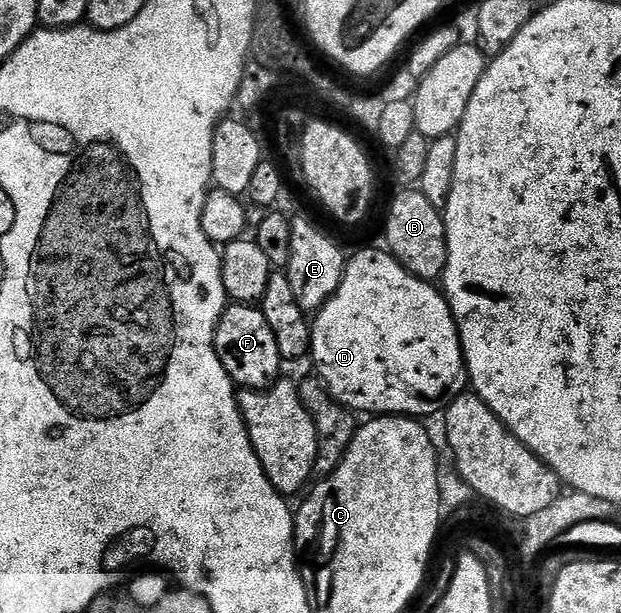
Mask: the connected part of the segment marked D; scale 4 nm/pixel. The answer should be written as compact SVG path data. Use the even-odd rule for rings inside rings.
M364 249L361 253L354 254L353 257L351 254L347 258L338 291L334 291L331 299L320 308L319 313L315 314L314 320L311 322L312 348L310 350L310 361L316 364L315 376L323 381L324 386L328 388L328 392L332 394L336 401L357 414L403 415L413 419L425 419L424 417L432 417L435 413L436 416L443 414L452 398L460 396L470 385L468 369L464 366L464 352L460 346L460 336L456 330L456 320L452 318L452 309L448 305L448 298L435 284L418 279L413 273L406 272L397 263L391 252L381 249Z

